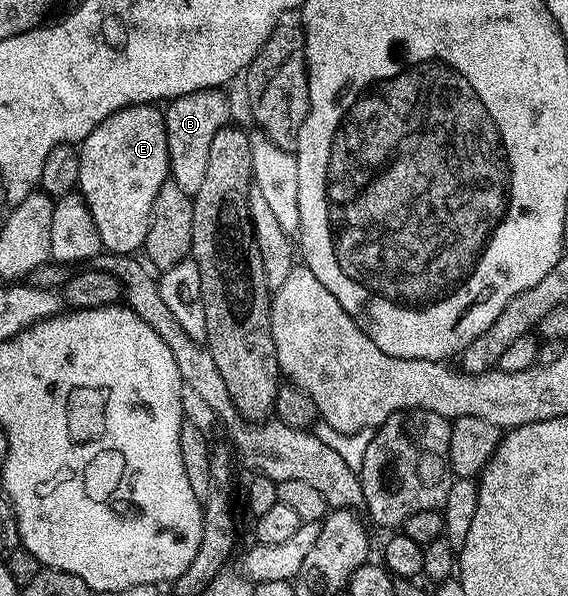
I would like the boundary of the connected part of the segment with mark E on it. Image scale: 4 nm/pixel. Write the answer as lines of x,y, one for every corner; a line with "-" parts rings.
152,103
133,104
111,114
81,141
77,161
77,188
91,214
102,249
121,256
136,253
147,238
155,194
159,194
161,187
169,180
169,155
162,109

